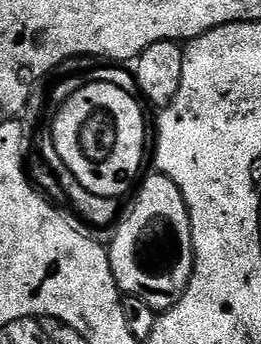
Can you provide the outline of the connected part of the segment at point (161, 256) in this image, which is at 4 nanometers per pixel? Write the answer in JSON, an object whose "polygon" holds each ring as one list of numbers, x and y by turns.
{"polygon":[[152,173,140,179,133,203,125,219,123,214,116,223,113,243,108,243,107,249,111,272,122,295,143,300,153,310,164,312,181,299,193,275,193,237,183,192,166,174]]}

